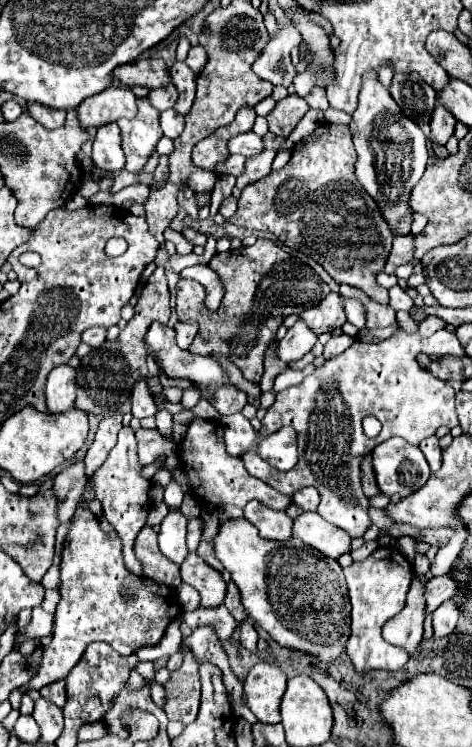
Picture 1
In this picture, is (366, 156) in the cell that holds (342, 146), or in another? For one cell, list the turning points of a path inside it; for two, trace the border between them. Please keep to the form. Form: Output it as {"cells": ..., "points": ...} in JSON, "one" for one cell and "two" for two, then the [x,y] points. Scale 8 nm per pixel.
{"cells":"two","points":[[348,125],[357,154],[357,162],[354,166],[357,179],[361,182],[363,189],[367,191],[377,204],[382,218],[387,222],[392,232]]}

